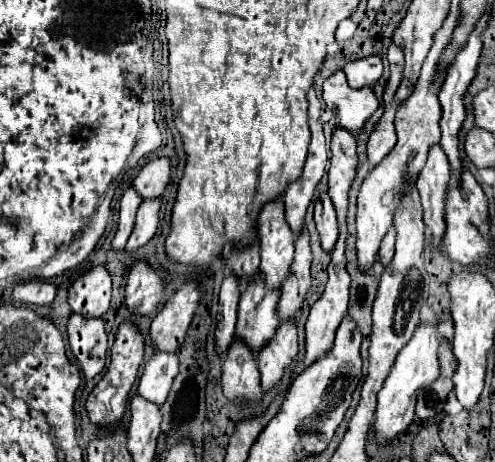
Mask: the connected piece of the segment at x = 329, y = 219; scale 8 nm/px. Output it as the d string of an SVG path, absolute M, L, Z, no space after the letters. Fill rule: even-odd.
M320 191L316 199L316 211L314 211L316 229L322 239L324 251L332 251L334 243L338 239L338 221L336 221L336 209L332 207L332 199L328 191Z

